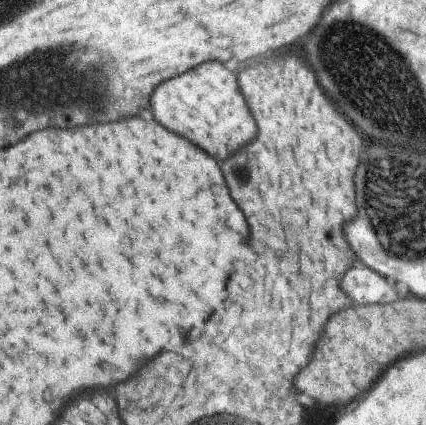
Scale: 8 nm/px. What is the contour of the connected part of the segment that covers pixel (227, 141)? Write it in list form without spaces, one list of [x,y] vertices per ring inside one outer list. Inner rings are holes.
[[[220,62],[200,64],[200,68],[192,68],[182,76],[174,76],[158,84],[150,98],[148,108],[156,122],[164,124],[170,132],[188,136],[188,140],[200,144],[204,152],[216,156],[218,160],[226,158],[254,136],[256,128],[252,116],[246,114],[246,104],[238,90],[236,76]]]

